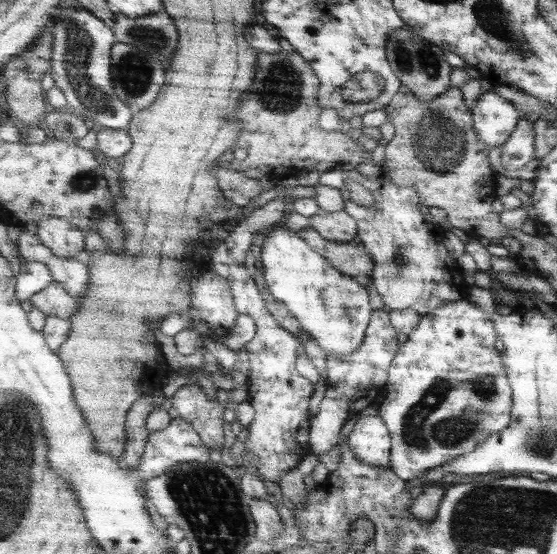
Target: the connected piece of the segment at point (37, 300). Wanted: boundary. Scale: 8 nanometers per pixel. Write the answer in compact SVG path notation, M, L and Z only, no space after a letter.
M57 282L31 297L34 308L43 310L48 316L58 316L67 320L79 311L79 298L71 296L68 290Z

